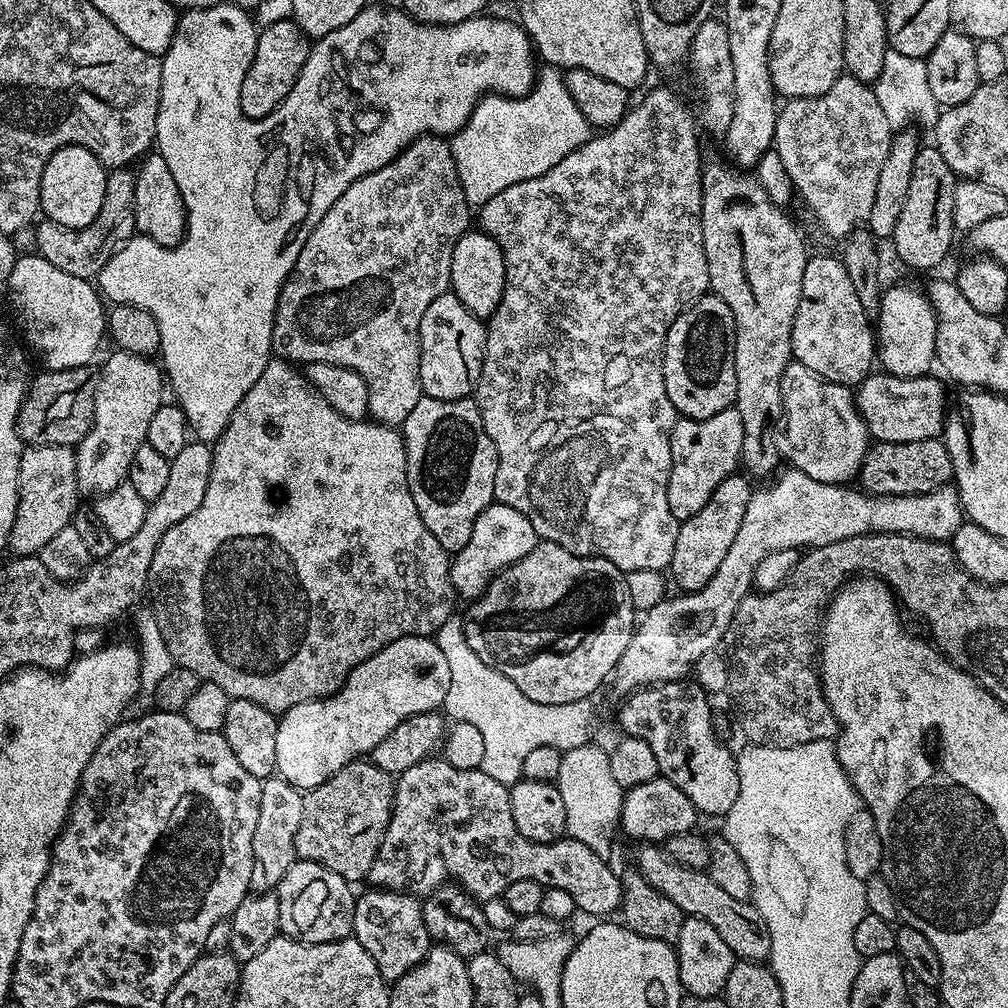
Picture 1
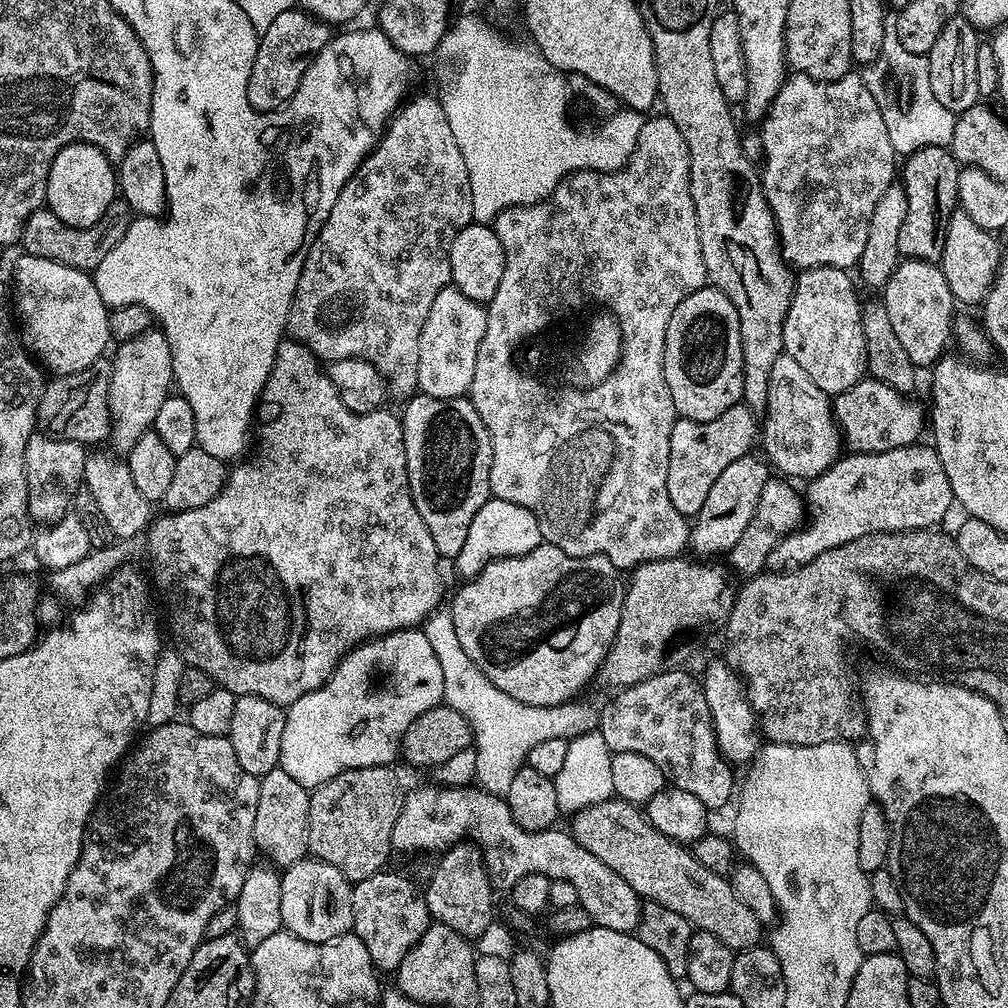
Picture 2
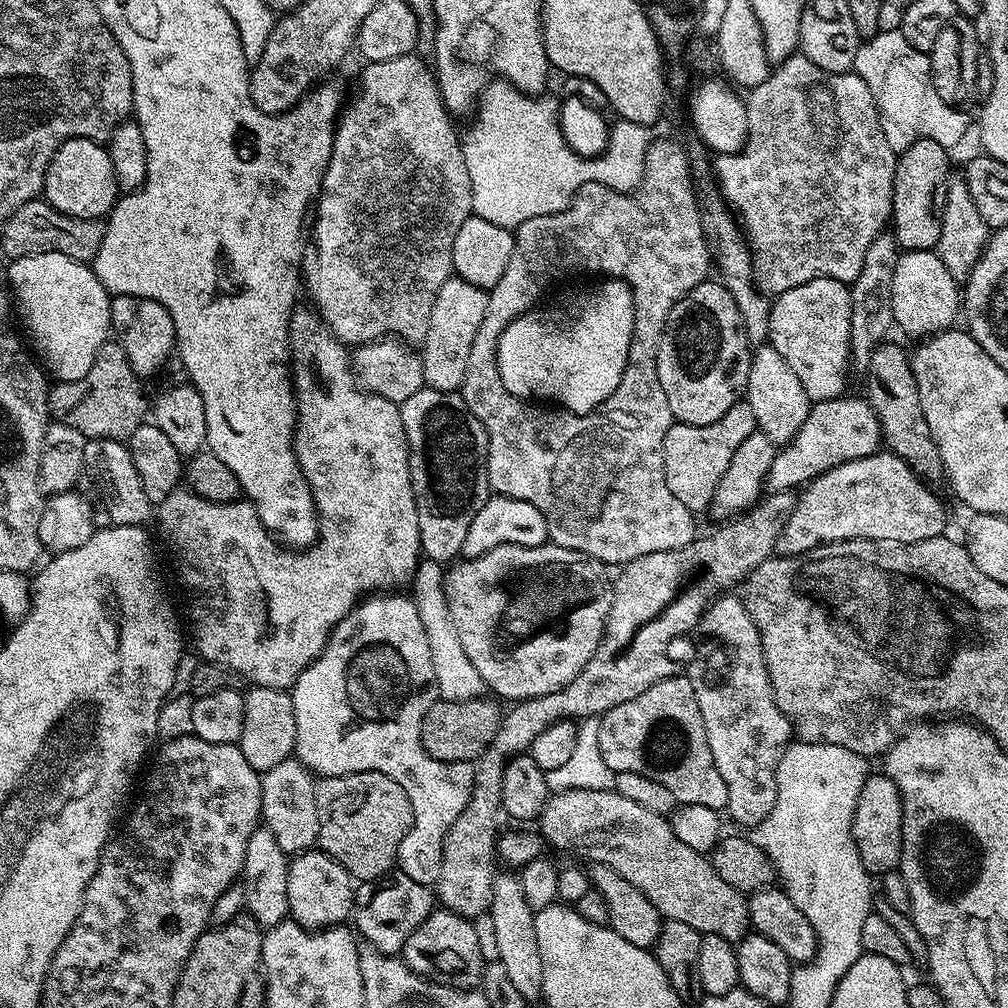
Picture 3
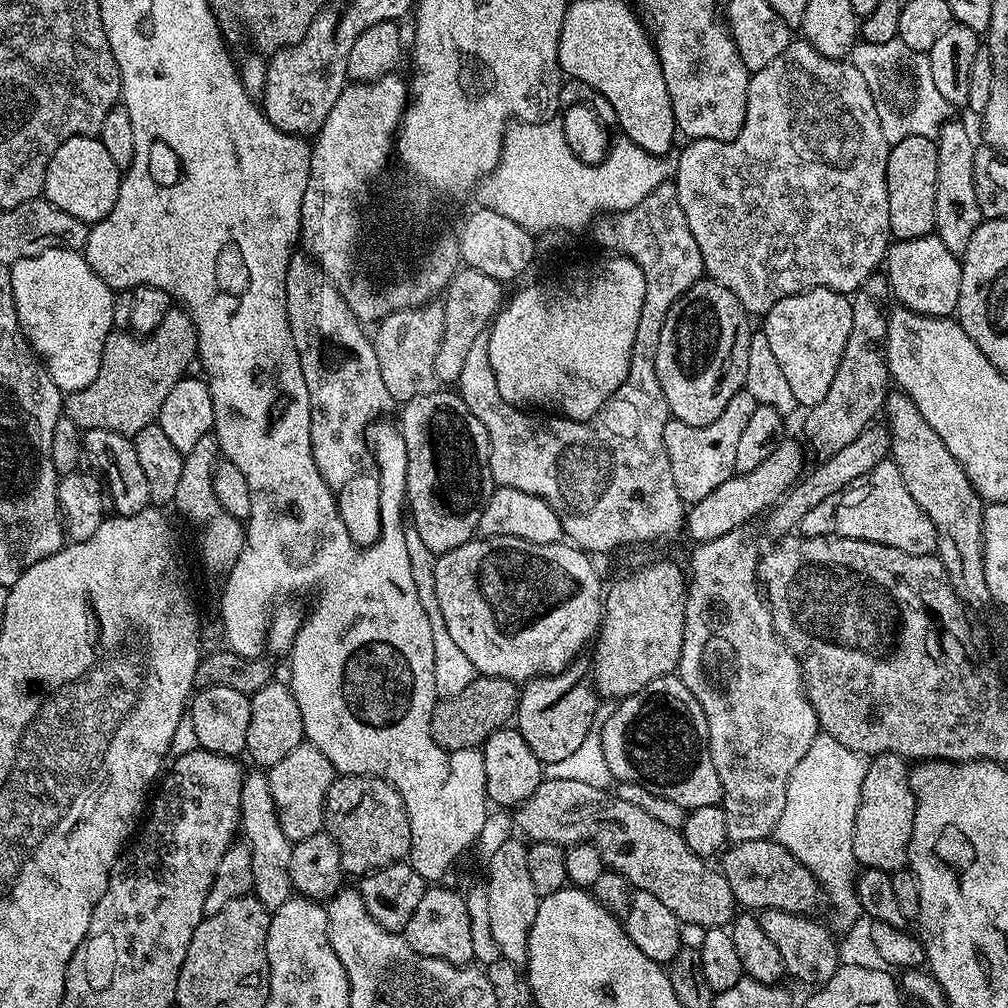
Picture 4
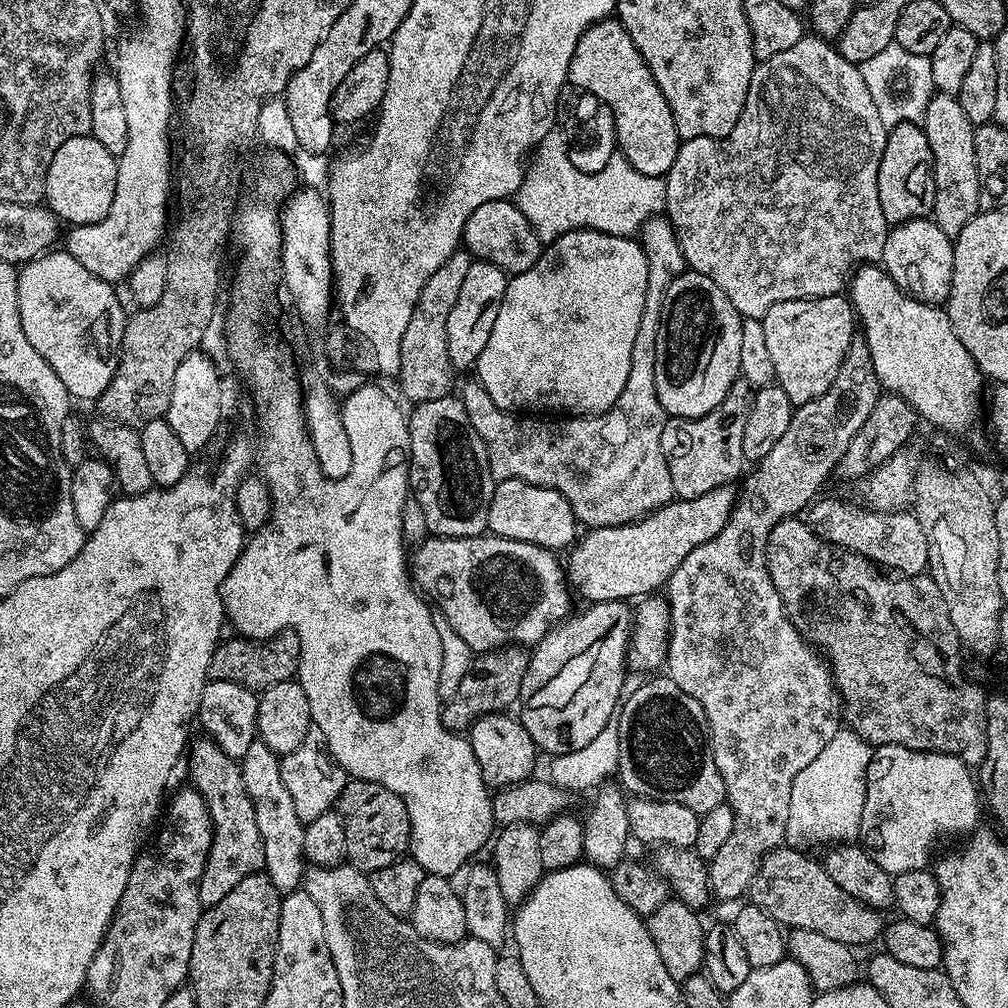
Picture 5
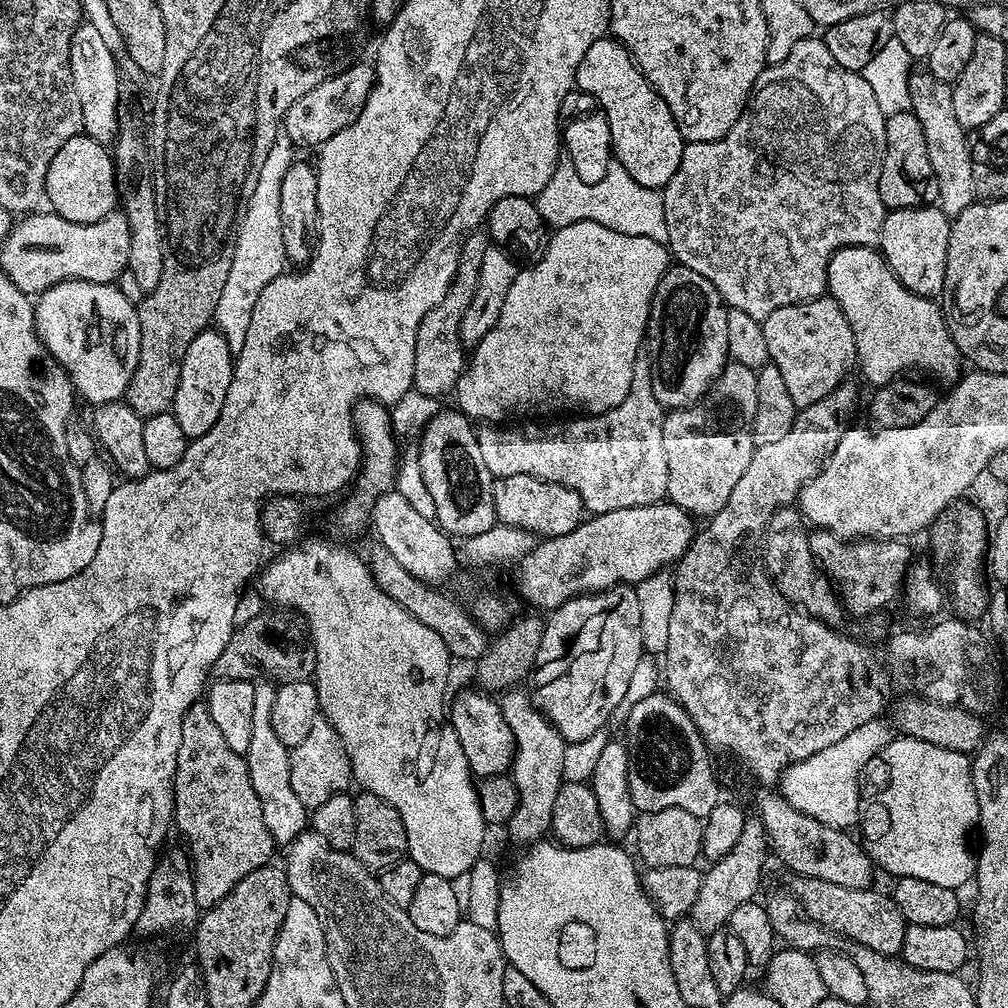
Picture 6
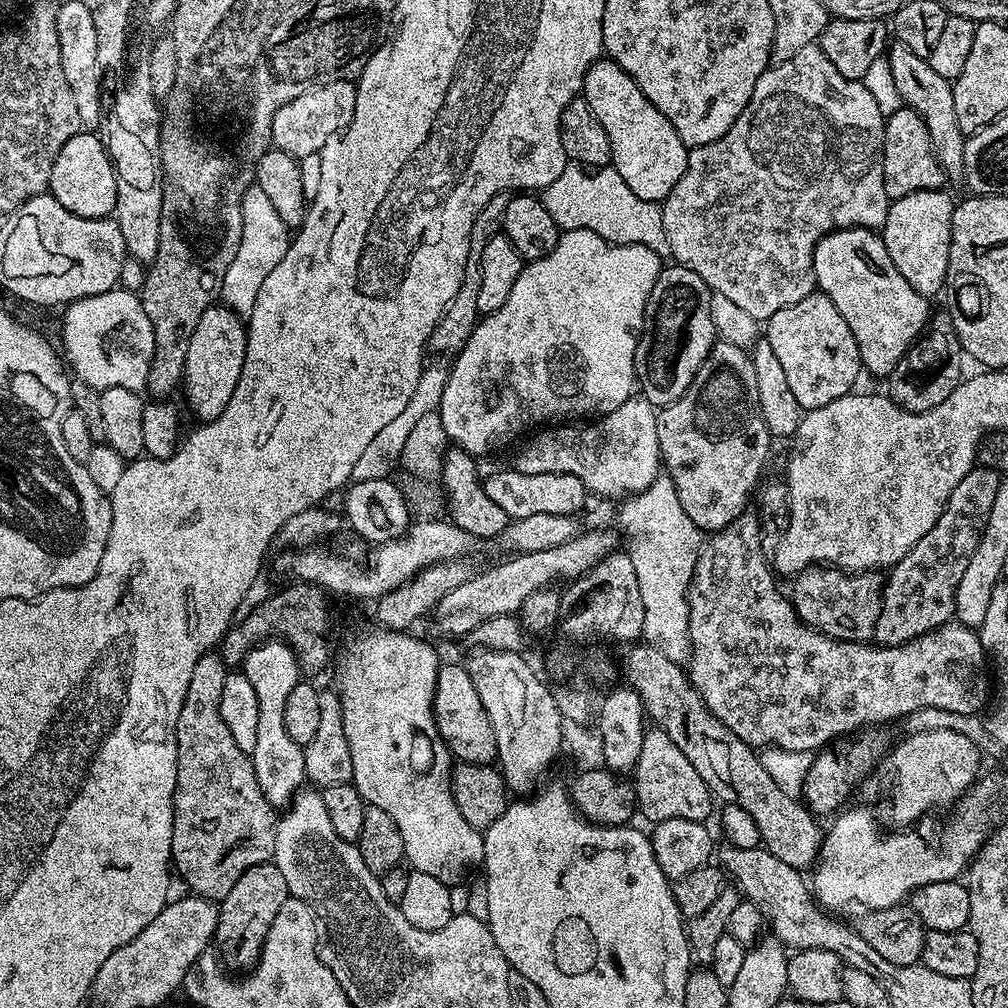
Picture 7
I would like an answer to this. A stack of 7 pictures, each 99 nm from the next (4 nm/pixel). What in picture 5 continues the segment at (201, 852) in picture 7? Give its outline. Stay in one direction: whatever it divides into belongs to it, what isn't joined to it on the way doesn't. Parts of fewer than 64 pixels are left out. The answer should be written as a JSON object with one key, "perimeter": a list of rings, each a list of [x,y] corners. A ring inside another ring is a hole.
{"perimeter":[[[199,739],[191,741],[186,764],[188,760],[191,787],[202,794],[212,819],[210,854],[198,886],[200,907],[205,909],[222,902],[222,898],[242,882],[242,878],[250,878],[250,874],[261,871],[264,855],[262,834],[258,834],[258,822],[254,822],[254,802],[250,802],[250,794],[246,794],[246,782],[242,782],[239,763],[231,760],[214,741]]]}

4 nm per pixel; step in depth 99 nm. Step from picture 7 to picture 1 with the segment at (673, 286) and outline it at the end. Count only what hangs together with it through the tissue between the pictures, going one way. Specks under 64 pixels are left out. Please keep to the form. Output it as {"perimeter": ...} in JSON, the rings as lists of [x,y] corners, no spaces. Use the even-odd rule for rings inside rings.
{"perimeter":[[[705,294],[689,306],[670,326],[664,343],[666,394],[681,417],[689,420],[714,418],[736,402],[734,374],[734,314],[722,298]]]}

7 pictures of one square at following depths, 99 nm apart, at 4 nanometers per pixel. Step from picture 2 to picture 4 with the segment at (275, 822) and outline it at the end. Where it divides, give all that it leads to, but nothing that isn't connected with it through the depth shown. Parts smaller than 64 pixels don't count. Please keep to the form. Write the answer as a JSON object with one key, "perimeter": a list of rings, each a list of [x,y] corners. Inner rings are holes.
{"perimeter":[[[303,743],[298,750],[286,754],[282,762],[267,769],[270,782],[270,794],[274,794],[274,806],[278,810],[278,823],[282,826],[282,834],[290,841],[310,838],[310,834],[318,834],[325,827],[324,803],[332,781],[338,773],[333,768],[330,758],[318,750],[318,746]]]}

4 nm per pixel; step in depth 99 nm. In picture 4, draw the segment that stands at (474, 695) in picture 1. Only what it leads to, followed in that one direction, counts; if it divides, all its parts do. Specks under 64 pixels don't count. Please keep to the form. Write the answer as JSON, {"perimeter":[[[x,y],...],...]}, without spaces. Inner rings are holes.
{"perimeter":[[[415,526],[405,527],[404,541],[406,542],[406,554],[410,554],[410,574],[414,574],[414,586],[418,586],[418,599],[422,601],[422,610],[426,610],[426,618],[430,618],[430,630],[434,638],[434,686],[437,697],[443,698],[462,694],[466,686],[475,680],[478,673],[474,662],[462,654],[462,650],[455,644],[454,638],[450,638],[450,630],[446,630],[446,618],[442,618],[442,606],[438,606],[438,590],[434,590],[434,566],[437,553],[422,543]]]}

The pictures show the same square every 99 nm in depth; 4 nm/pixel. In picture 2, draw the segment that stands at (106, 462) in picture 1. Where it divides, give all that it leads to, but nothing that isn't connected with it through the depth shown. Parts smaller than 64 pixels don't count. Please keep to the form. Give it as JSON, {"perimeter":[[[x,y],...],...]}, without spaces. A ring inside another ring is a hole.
{"perimeter":[[[156,326],[138,334],[138,338],[123,341],[117,348],[120,349],[116,356],[111,357],[112,373],[108,387],[108,405],[112,411],[110,448],[113,453],[126,454],[134,450],[134,442],[138,442],[138,438],[152,428],[162,402],[166,402],[173,391],[172,355],[170,342]]]}

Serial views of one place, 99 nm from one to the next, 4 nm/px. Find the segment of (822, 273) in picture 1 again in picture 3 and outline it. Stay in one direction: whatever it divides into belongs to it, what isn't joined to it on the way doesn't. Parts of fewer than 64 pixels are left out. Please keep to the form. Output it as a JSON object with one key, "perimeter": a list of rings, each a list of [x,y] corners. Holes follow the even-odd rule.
{"perimeter":[[[814,278],[810,282],[806,282],[802,286],[794,286],[790,290],[786,290],[782,295],[775,297],[770,304],[770,322],[768,323],[768,339],[767,343],[772,345],[774,350],[778,350],[778,354],[782,354],[782,358],[786,358],[786,366],[790,366],[790,370],[794,370],[794,374],[798,374],[798,382],[802,382],[802,390],[806,390],[809,401],[833,400],[839,396],[845,395],[848,384],[848,372],[850,373],[850,314],[852,313],[852,294],[849,285],[844,284],[840,280],[834,278]]]}

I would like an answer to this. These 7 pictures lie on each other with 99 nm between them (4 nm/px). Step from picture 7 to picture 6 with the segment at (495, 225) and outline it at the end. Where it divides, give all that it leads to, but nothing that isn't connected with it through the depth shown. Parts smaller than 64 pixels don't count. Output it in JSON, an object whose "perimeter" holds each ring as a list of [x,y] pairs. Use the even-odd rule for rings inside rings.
{"perimeter":[[[487,231],[471,232],[460,247],[458,270],[452,279],[452,289],[422,318],[416,331],[414,342],[414,378],[412,387],[422,394],[430,394],[437,398],[451,393],[460,381],[460,376],[466,367],[466,349],[460,340],[460,323],[462,314],[466,314],[466,306],[470,306],[470,298],[478,288],[478,270],[482,270],[482,258],[490,246]]]}

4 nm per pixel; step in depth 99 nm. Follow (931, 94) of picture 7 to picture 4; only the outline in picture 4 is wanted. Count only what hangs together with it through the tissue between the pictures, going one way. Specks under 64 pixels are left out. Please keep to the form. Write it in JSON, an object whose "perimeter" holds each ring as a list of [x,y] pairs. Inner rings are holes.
{"perimeter":[[[955,118],[949,119],[935,137],[938,150],[938,186],[934,194],[934,234],[940,239],[946,250],[963,254],[970,246],[970,237],[984,220],[982,210],[978,210],[978,194],[974,194],[974,154],[978,147],[972,141],[968,128],[959,124]]]}

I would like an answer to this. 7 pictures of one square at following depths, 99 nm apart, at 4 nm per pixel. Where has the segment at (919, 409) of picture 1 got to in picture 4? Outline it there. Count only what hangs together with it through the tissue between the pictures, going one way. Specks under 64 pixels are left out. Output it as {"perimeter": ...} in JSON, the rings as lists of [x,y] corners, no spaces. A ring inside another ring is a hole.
{"perimeter":[[[791,438],[781,440],[774,450],[774,454],[770,454],[770,458],[758,462],[758,466],[754,466],[754,470],[732,475],[729,480],[722,482],[722,486],[718,486],[718,490],[706,494],[706,498],[691,505],[686,512],[686,533],[688,532],[692,542],[713,540],[722,538],[722,534],[740,532],[743,524],[750,523],[759,512],[767,513],[805,471],[805,449],[802,447],[801,441],[797,440],[791,440]]]}

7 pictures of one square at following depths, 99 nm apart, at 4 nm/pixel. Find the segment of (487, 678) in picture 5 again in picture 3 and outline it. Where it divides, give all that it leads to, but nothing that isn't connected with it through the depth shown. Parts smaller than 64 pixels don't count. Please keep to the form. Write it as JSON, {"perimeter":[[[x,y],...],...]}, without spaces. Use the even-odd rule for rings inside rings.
{"perimeter":[[[437,698],[434,706],[426,710],[426,718],[422,718],[422,738],[420,745],[438,762],[445,764],[467,764],[474,762],[494,742],[494,734],[498,734],[498,726],[502,719],[502,708],[495,704],[495,699],[477,698],[475,700],[441,700]]]}

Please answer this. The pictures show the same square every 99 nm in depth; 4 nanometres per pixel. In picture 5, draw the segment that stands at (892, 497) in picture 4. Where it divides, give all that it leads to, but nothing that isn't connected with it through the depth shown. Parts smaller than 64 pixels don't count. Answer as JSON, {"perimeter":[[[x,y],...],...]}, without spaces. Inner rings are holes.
{"perimeter":[[[820,498],[807,509],[806,523],[816,536],[822,537],[830,544],[835,544],[838,548],[845,548],[847,552],[857,552],[859,556],[866,557],[873,564],[889,573],[901,576],[921,575],[928,566],[928,543],[926,542],[926,534],[916,515],[908,510],[882,512],[873,510],[868,506],[863,507],[859,508],[856,504],[843,504],[840,500],[823,500]]]}

